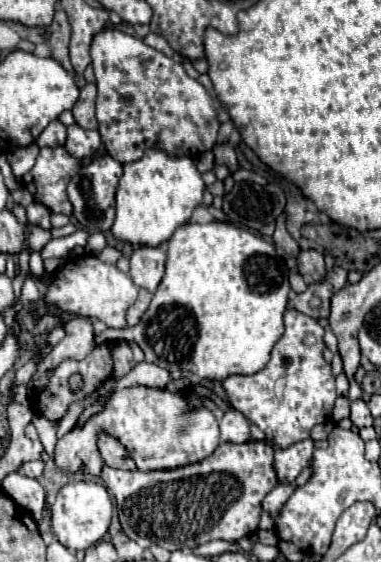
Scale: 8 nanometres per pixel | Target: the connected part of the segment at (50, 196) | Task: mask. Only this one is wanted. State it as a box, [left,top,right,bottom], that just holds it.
[22,146,78,216]

